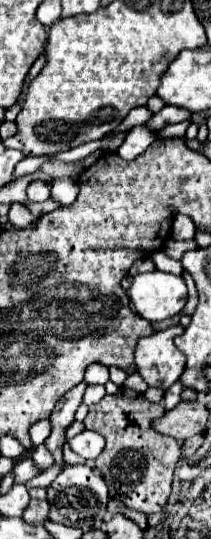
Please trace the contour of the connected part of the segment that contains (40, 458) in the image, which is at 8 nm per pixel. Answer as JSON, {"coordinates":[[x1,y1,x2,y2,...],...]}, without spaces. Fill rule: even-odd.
{"coordinates":[[44,444,37,447,35,454,33,454,33,460,35,460,35,464,37,464,39,470,41,470,41,468,49,468,53,465,52,454,47,450]]}

